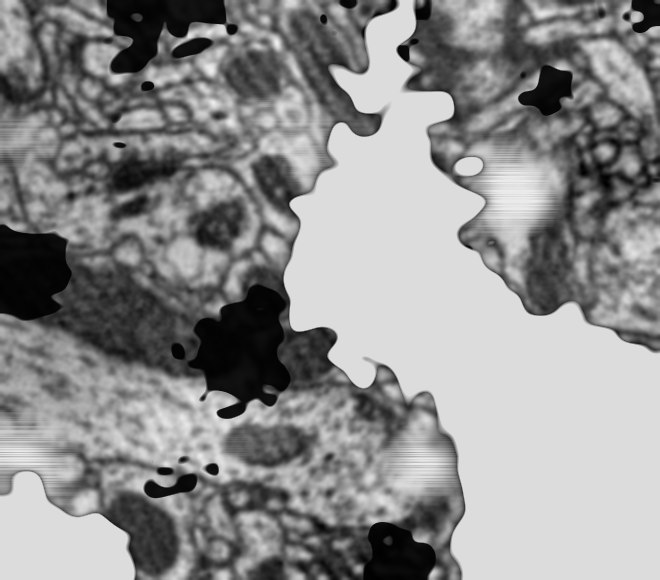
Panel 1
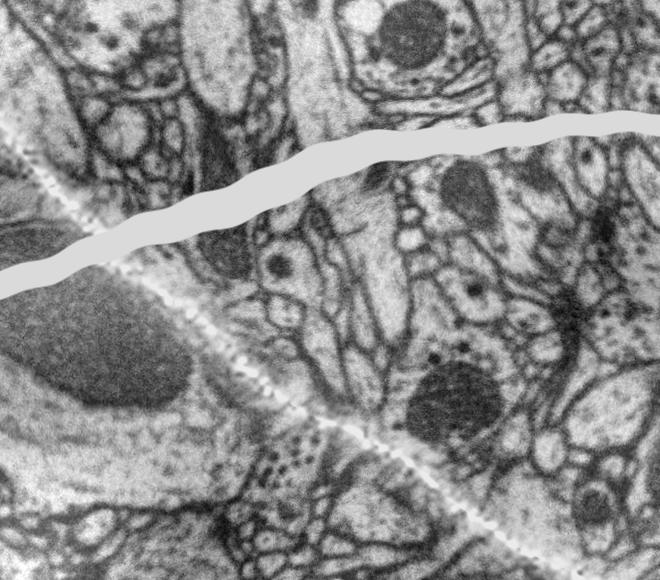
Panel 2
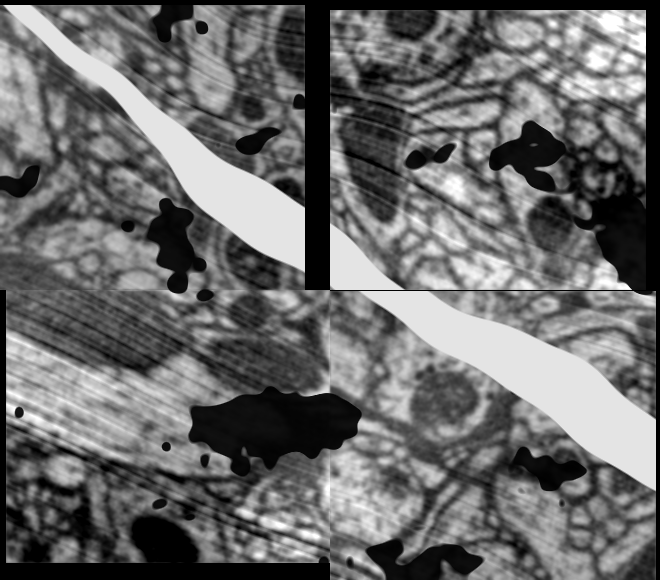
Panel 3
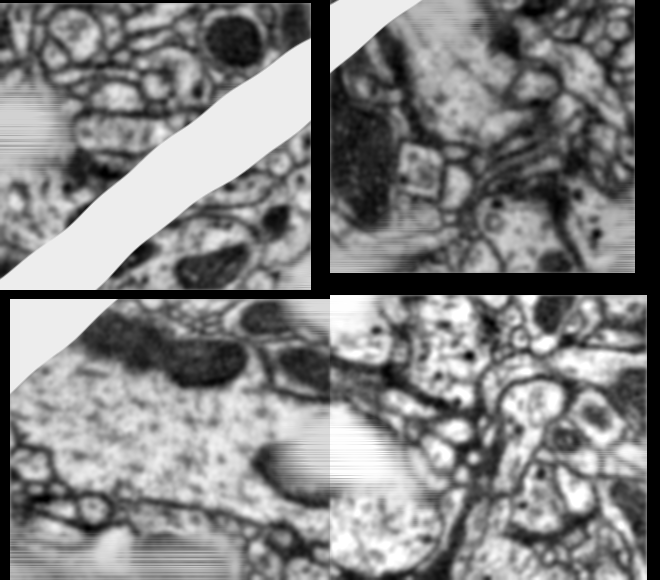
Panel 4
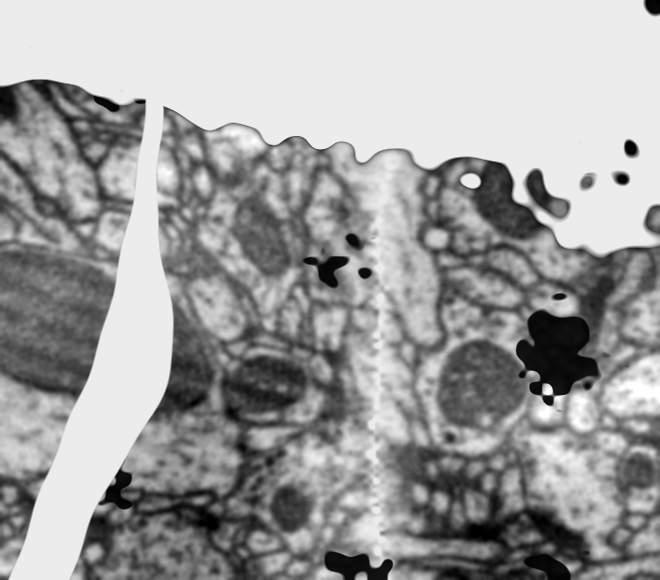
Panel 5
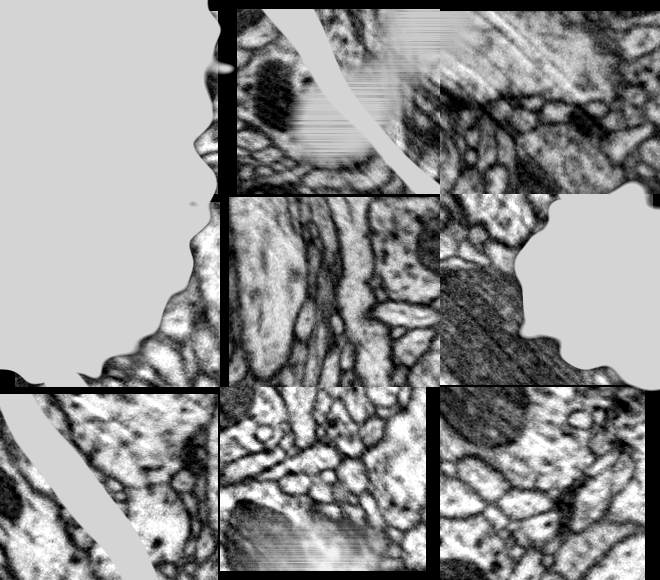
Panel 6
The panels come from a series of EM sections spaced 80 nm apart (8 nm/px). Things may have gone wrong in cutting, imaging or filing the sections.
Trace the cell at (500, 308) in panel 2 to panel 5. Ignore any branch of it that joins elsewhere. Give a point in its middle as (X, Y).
(490, 287)

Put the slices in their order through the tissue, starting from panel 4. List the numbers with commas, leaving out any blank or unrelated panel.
4, 1, 3, 2, 5, 6

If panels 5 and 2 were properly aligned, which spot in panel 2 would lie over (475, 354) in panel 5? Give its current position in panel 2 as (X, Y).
(453, 382)

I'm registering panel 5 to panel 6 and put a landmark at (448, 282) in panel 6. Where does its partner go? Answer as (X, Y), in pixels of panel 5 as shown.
(4, 273)

